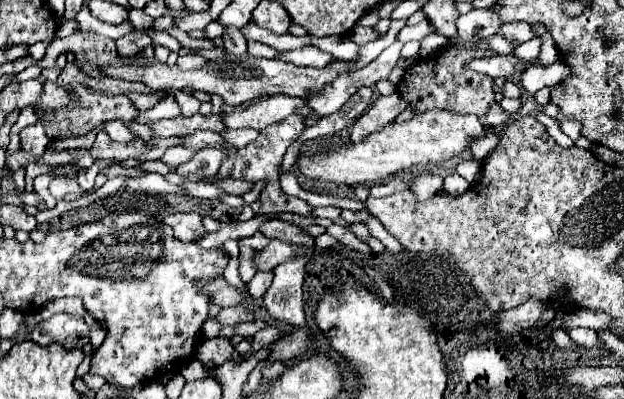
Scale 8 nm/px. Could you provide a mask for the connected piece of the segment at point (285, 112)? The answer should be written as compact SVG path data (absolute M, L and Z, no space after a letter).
M276 94L274 98L266 98L252 108L232 108L224 104L224 124L226 128L254 128L264 130L270 124L278 124L292 114L308 118L314 110L308 106L304 98L290 98L286 94Z

